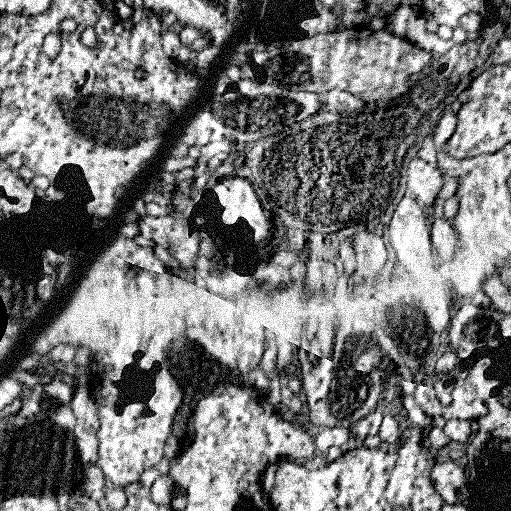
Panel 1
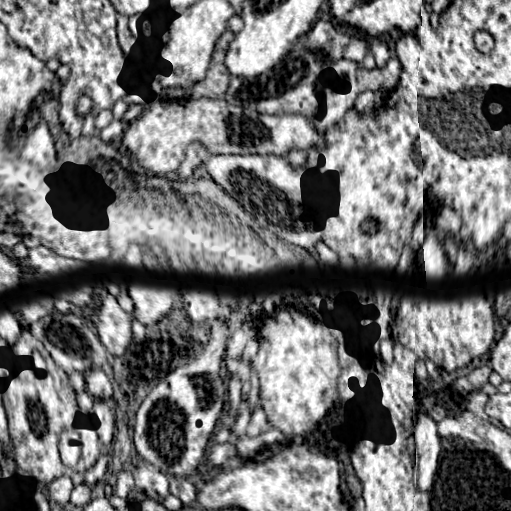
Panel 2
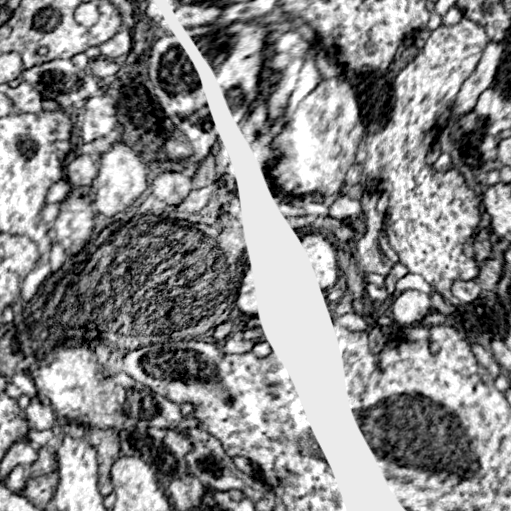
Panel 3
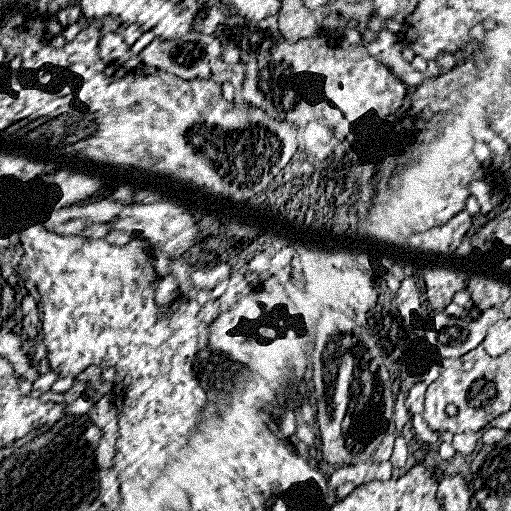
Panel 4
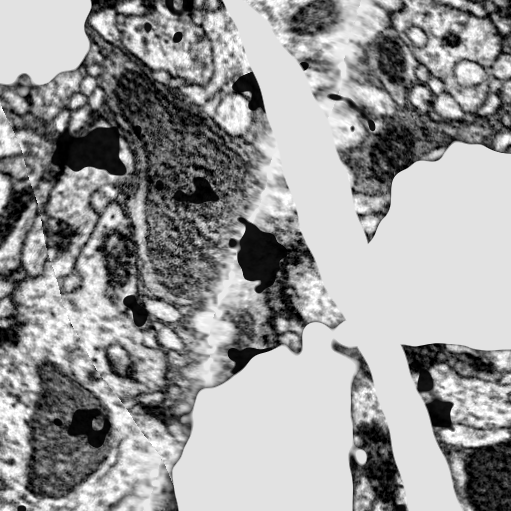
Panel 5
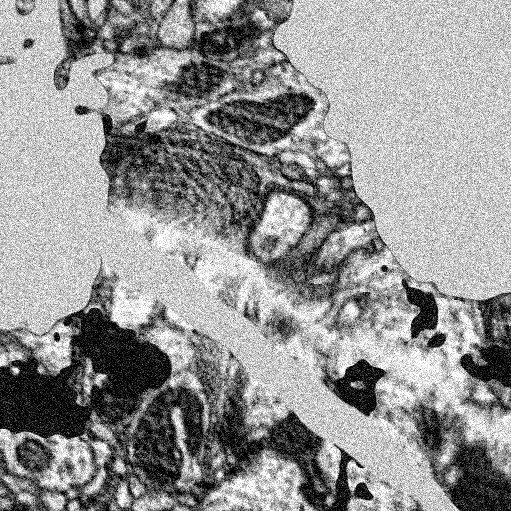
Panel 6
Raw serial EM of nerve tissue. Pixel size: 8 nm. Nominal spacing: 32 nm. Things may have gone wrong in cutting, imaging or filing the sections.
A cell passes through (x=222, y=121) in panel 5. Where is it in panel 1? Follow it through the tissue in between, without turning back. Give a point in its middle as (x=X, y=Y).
(x=426, y=181)

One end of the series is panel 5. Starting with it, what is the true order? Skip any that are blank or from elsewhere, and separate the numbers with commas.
5, 2, 3, 1, 4, 6

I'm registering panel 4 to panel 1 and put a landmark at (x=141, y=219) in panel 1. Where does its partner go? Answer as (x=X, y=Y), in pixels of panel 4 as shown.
(x=124, y=213)

